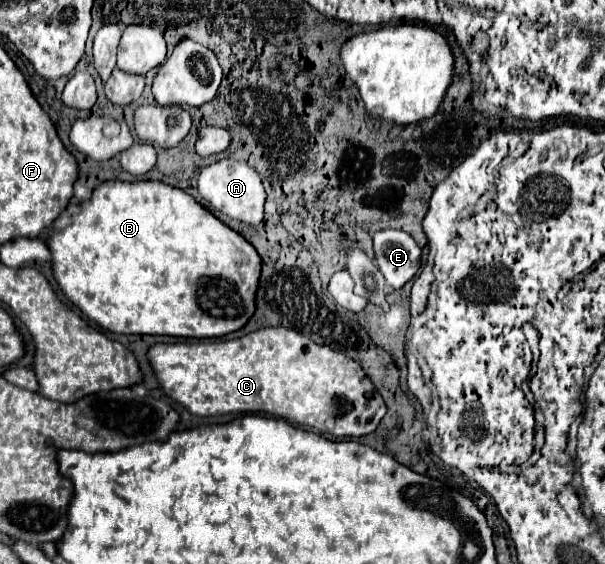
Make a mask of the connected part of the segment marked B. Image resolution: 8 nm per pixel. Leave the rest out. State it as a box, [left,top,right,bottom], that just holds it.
[50,181,260,339]

